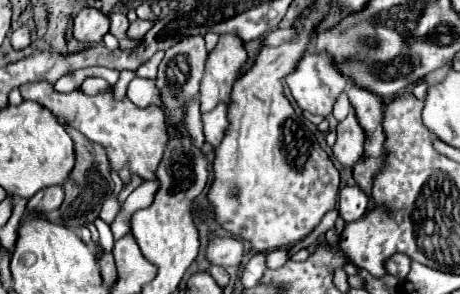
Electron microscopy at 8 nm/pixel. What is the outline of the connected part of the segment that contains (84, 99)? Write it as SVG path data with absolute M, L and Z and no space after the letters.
M30 82L30 84L22 84L20 92L24 100L34 100L50 108L56 114L56 118L64 120L64 124L74 126L88 140L104 146L112 170L118 172L128 166L130 174L136 174L146 182L154 180L154 170L162 160L162 150L166 144L166 124L160 106L152 104L146 108L138 108L136 104L130 102L128 96L118 100L114 98L114 86L108 92L88 96L80 88L62 94L56 92L50 82Z

